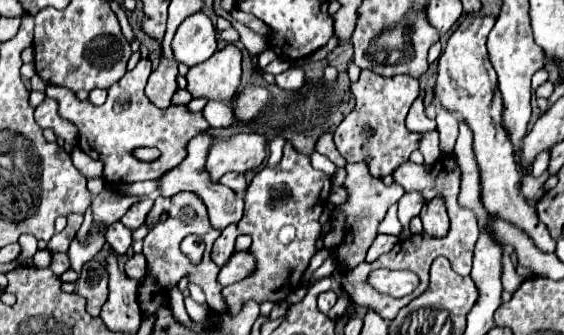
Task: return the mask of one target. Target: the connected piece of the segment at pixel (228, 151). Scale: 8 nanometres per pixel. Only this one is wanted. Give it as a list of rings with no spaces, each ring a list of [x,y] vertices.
[[[242,132],[214,142],[214,146],[208,150],[206,172],[212,182],[220,180],[220,184],[232,188],[234,192],[244,192],[248,182],[240,172],[260,166],[264,158],[266,138],[256,132]]]

